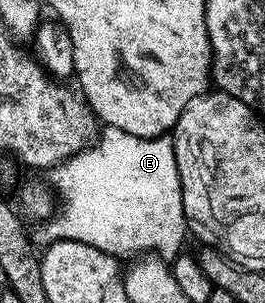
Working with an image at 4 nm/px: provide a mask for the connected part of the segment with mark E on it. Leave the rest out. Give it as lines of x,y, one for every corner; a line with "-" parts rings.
104,125
91,147
66,158
61,165
53,165
50,176
51,188
58,198
58,212
43,226
45,242
77,241
90,243
90,247
98,247
113,255
153,253
161,259
172,259
185,248
186,218
182,183
171,136
139,137
118,131
118,127

